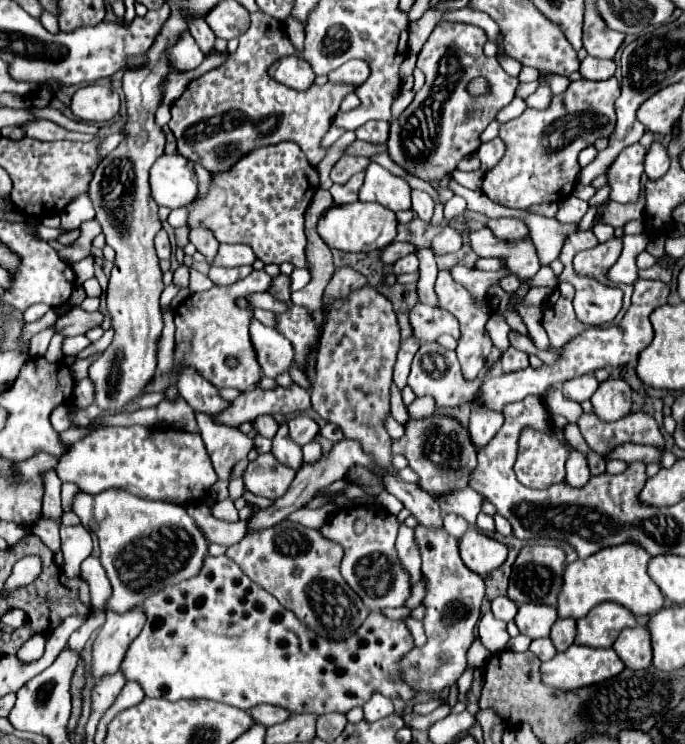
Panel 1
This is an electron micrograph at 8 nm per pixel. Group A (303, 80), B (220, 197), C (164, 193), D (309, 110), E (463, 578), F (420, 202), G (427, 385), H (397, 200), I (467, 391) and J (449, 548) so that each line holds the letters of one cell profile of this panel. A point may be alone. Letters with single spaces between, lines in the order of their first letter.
A
B
C
D
E J
F
G I
H

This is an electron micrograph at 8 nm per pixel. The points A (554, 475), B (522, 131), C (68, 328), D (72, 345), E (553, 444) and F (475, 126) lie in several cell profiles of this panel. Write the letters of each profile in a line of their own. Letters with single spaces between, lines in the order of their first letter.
A E
B
C
D
F

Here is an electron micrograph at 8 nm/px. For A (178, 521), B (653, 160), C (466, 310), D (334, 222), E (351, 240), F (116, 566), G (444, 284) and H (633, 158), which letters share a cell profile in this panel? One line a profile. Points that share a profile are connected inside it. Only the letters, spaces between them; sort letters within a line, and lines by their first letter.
A F
B
C G
D E
H

